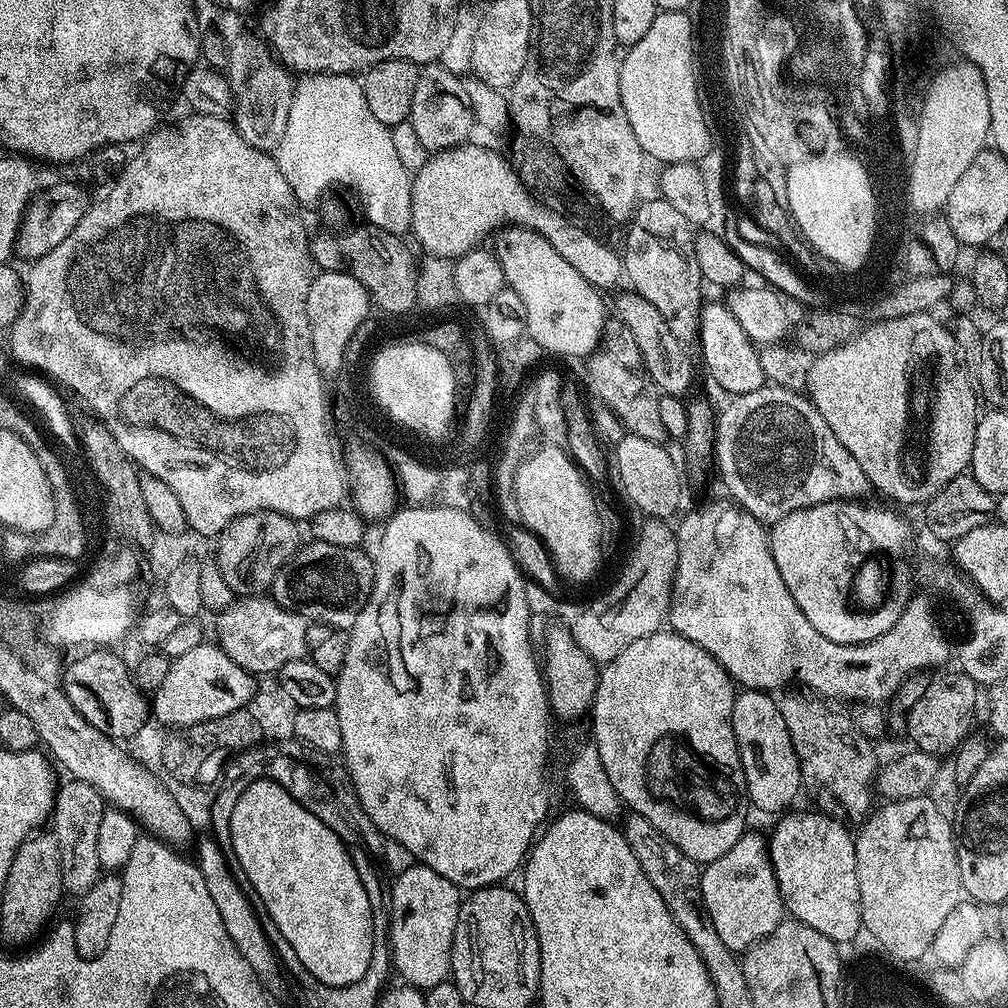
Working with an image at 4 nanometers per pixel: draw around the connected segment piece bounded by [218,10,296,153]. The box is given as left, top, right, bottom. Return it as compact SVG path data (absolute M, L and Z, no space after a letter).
M224 10L219 13L219 39L228 50L228 85L232 91L231 119L238 134L246 138L250 146L271 153L280 145L286 130L286 118L290 118L290 102L296 89L294 76L276 59L271 48L255 31L244 25L239 11Z

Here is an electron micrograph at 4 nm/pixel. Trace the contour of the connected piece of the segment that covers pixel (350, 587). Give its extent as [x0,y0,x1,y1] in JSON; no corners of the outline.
[270,540,375,630]

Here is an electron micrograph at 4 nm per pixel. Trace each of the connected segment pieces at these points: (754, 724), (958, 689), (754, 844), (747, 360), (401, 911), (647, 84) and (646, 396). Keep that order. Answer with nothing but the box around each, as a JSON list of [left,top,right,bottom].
[[732,691,802,814],[907,670,978,758],[700,831,786,954],[698,303,766,397],[390,862,462,990],[620,11,708,165],[584,350,665,439]]

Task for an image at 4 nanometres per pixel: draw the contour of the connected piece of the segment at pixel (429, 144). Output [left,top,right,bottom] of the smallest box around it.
[408,62,474,154]

